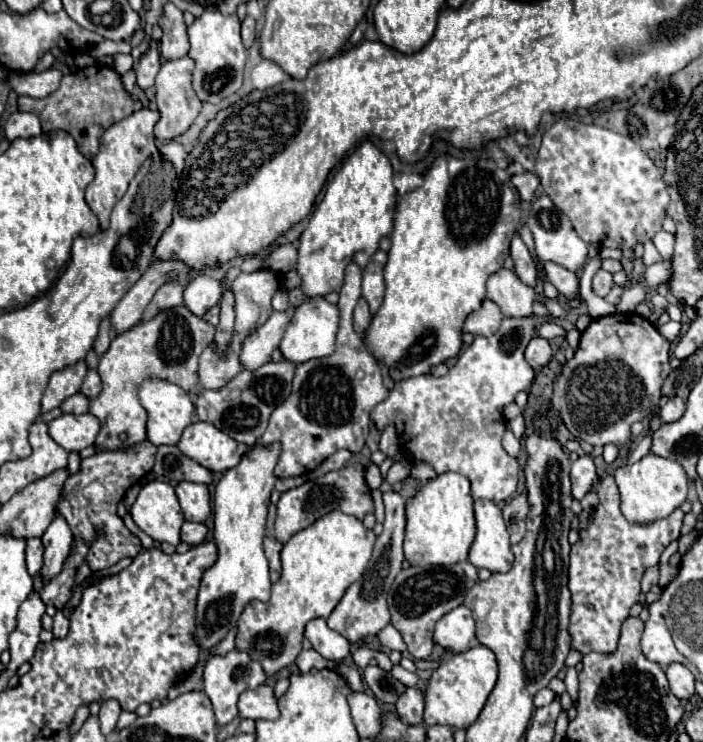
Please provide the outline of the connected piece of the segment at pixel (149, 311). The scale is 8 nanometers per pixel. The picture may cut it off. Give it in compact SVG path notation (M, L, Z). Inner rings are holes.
M169 281L163 287L157 289L155 297L151 299L149 307L145 309L143 319L151 319L153 315L157 315L157 311L165 309L165 307L177 307L183 303L183 283L181 281Z

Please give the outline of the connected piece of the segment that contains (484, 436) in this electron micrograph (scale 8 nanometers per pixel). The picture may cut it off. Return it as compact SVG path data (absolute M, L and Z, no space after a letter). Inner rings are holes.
M531 317L523 319L503 319L499 331L493 337L477 335L475 341L457 357L457 363L449 367L449 373L443 377L419 375L397 381L389 397L371 411L371 421L381 433L385 427L393 425L397 429L403 453L411 463L427 463L437 471L437 475L455 471L469 479L473 499L489 499L493 503L509 499L517 489L519 463L515 457L509 457L501 447L503 433L509 429L503 409L515 401L519 391L527 391L533 383L533 369L525 363L523 351L527 343L535 337L535 323Z

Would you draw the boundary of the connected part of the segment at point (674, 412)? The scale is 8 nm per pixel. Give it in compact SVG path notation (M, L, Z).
M673 397L673 399L669 399L669 401L661 407L659 417L661 417L663 423L673 423L673 421L677 421L683 413L685 413L685 401L683 401L681 397Z

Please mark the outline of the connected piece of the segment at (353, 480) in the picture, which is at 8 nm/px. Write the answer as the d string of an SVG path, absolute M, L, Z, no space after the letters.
M347 465L339 471L331 471L315 481L307 481L301 487L295 487L281 495L277 503L277 521L275 521L275 539L281 543L287 543L291 535L303 531L305 527L313 525L319 517L327 515L331 509L341 509L349 515L355 515L357 519L363 519L367 513L373 511L373 501L369 487L365 483L365 471L357 465Z

